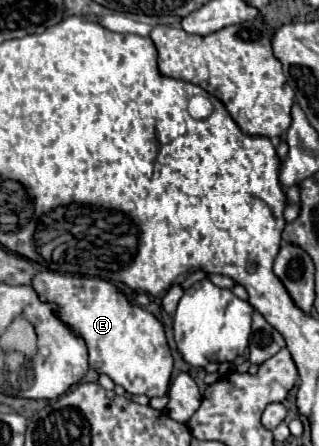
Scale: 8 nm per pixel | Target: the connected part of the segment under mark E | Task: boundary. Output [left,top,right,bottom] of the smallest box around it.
[32,269,174,397]

